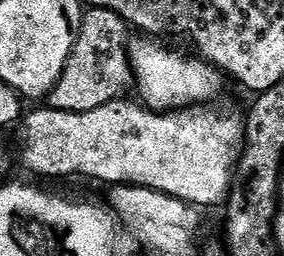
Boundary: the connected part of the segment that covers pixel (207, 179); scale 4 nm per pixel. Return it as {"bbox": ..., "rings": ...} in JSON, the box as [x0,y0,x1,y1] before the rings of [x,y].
{"bbox":[20,99,246,207],"rings":[[[121,99],[114,103],[106,103],[103,107],[94,107],[94,111],[58,111],[41,107],[32,114],[29,112],[23,118],[20,129],[20,157],[24,165],[32,173],[40,177],[89,177],[92,181],[105,181],[108,187],[118,185],[141,185],[147,189],[153,189],[167,197],[176,197],[179,201],[186,201],[190,205],[205,207],[204,205],[223,206],[228,199],[228,192],[232,186],[232,175],[236,171],[236,164],[240,161],[240,151],[244,148],[244,123],[246,120],[245,110],[240,109],[215,109],[212,103],[194,105],[186,109],[174,109],[171,111],[157,111],[149,109],[139,100]]]}

